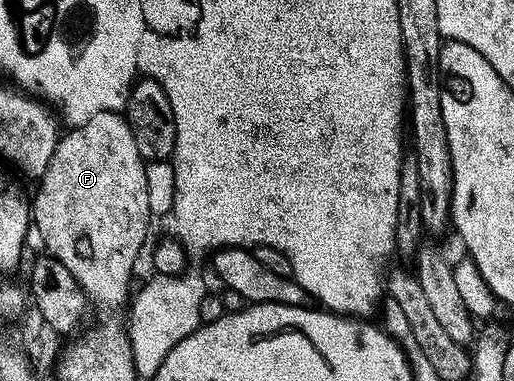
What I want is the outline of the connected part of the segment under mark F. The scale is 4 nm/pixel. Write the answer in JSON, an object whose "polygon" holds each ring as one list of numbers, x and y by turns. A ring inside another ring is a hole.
{"polygon":[[115,110,98,112,81,126,71,127,61,137,46,172,38,180,40,187,36,190,36,199,33,197,30,202,30,218,35,233,36,230,40,233,48,249,45,251,70,268,70,276,78,280,89,303,104,314,116,314,130,302,128,289,132,286,136,253,148,238,148,221,152,222,154,218,147,200,146,170,127,117]]}

